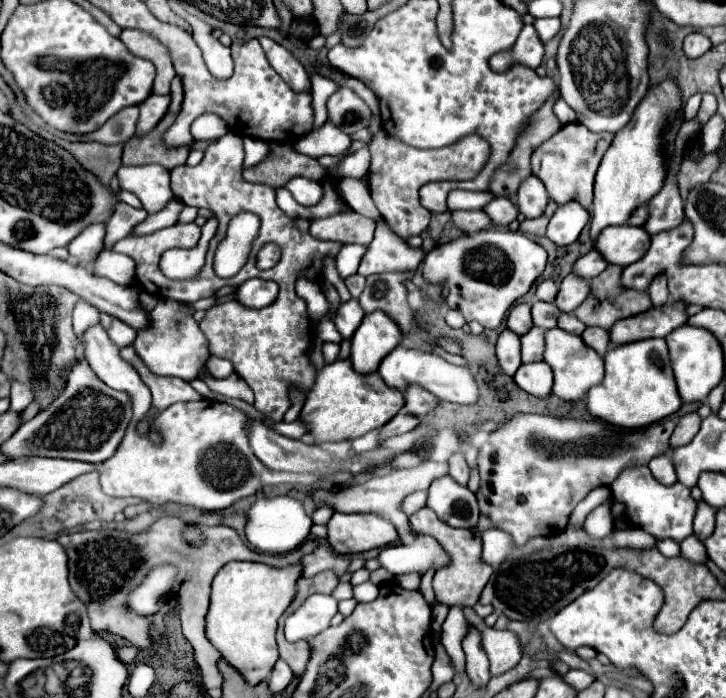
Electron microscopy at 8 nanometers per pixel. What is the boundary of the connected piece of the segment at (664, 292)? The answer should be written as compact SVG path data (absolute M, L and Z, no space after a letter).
M661 272L659 276L655 276L655 280L649 286L649 296L653 300L653 306L661 306L667 302L669 290L667 290L667 276Z

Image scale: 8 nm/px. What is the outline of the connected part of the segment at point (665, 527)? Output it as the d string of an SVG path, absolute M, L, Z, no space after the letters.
M643 466L643 468L623 470L619 474L619 478L609 488L611 488L611 494L613 494L615 502L625 504L625 520L631 526L653 534L657 540L673 538L673 540L681 542L689 534L693 534L693 516L695 516L697 502L691 498L687 486L679 482L671 486L659 484L653 478L651 470L647 466Z

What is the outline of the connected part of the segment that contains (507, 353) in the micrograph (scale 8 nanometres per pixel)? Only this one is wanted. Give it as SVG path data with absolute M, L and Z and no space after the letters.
M503 330L497 340L497 358L505 374L513 376L521 366L521 338L515 332Z

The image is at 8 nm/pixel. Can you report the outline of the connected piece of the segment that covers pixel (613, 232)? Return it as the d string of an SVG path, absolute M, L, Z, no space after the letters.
M609 226L597 238L595 248L603 252L603 258L609 264L623 264L629 266L651 246L651 234L643 226Z

